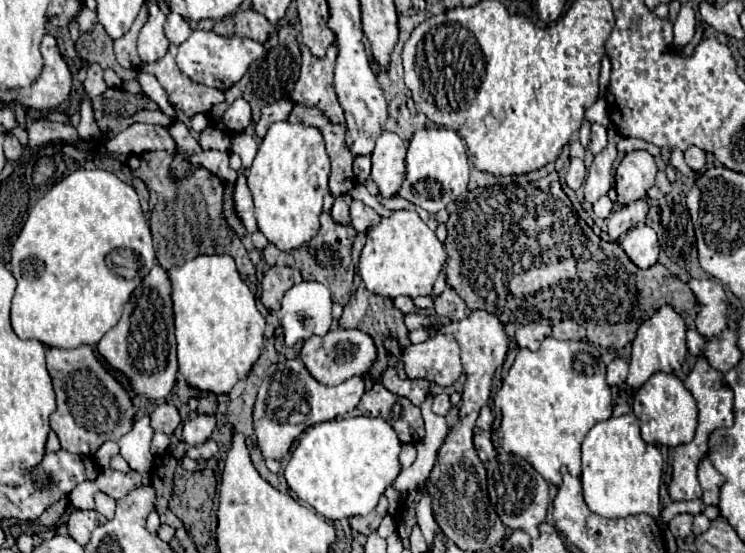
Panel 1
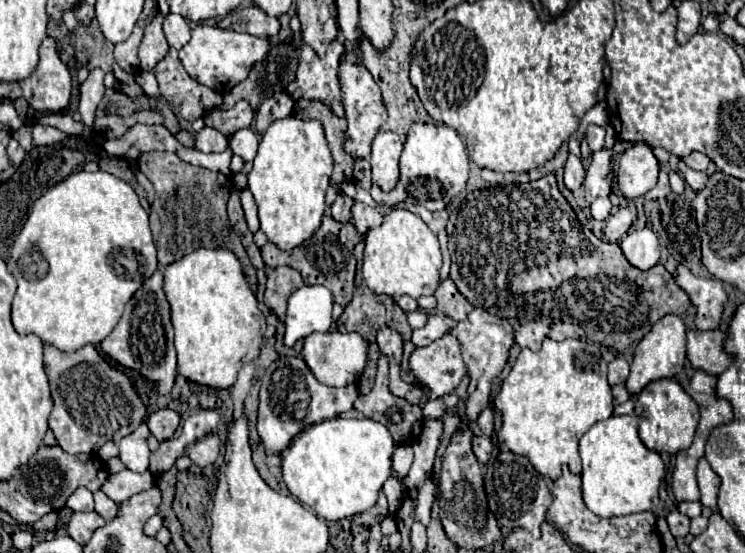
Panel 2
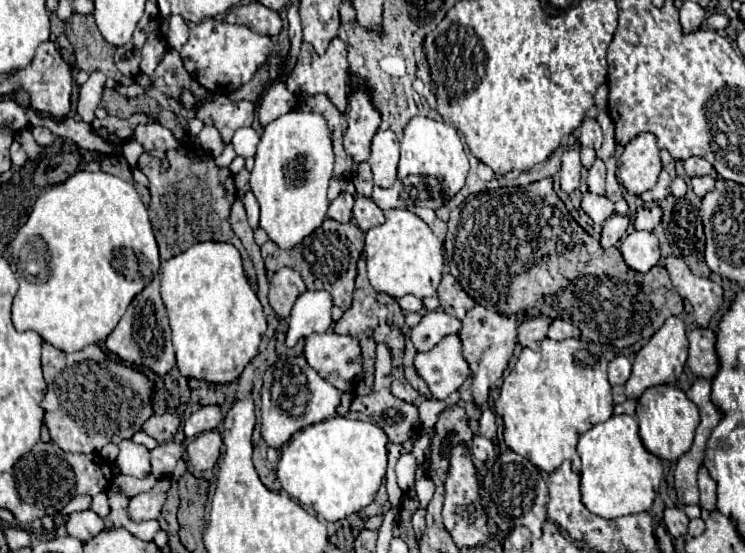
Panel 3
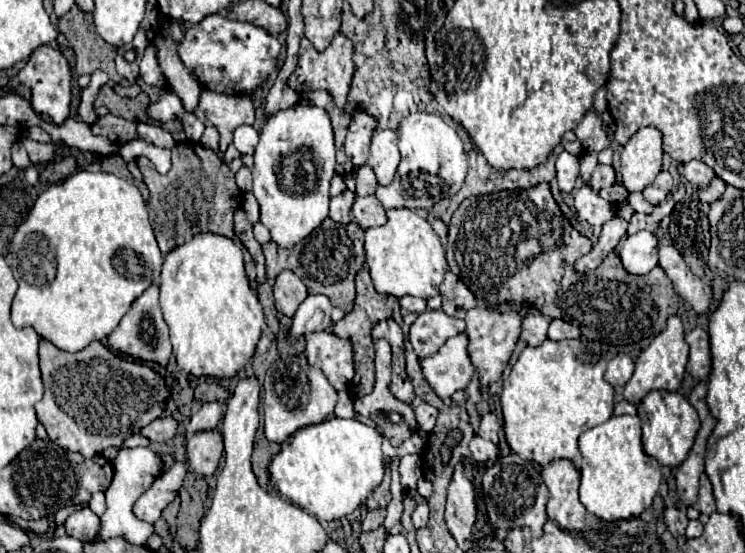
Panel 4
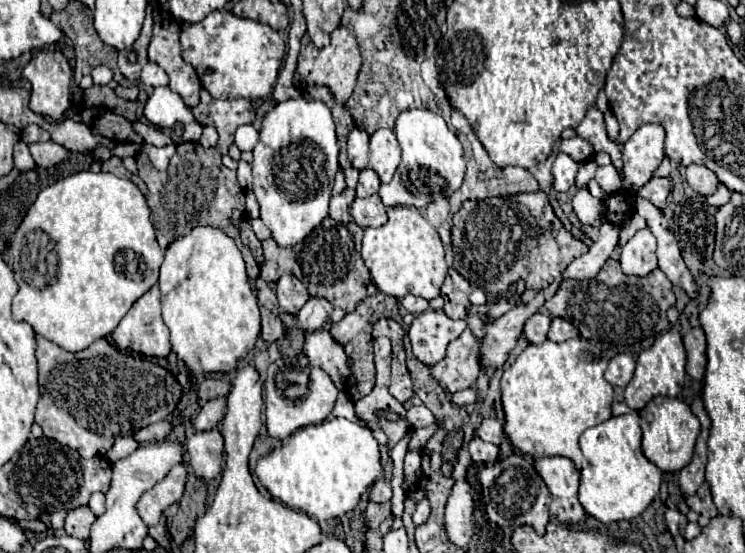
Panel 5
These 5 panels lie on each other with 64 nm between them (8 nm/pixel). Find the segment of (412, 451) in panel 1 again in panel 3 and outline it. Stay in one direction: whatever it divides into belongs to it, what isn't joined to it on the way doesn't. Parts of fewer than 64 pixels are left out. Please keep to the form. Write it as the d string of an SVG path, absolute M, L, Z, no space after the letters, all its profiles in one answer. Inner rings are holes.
M402 454L396 464L396 476L398 476L398 486L402 490L412 490L414 488L414 472L416 472L416 458L412 454Z

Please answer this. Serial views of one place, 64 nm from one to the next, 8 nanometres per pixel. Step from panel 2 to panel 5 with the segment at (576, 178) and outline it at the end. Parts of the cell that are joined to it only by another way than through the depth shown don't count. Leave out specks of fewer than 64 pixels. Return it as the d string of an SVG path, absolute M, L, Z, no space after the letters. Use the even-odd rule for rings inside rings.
M558 154L556 162L554 162L554 168L552 168L552 174L554 174L554 188L558 192L568 192L570 186L574 184L574 178L576 178L576 172L578 172L578 162L572 160L568 154Z

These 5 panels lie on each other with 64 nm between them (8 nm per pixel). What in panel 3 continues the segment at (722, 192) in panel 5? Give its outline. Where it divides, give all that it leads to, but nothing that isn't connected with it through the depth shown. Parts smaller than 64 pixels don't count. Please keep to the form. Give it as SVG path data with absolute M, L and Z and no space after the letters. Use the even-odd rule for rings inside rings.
M711 175L703 177L694 177L690 180L694 193L703 198L712 188L714 188L715 179Z

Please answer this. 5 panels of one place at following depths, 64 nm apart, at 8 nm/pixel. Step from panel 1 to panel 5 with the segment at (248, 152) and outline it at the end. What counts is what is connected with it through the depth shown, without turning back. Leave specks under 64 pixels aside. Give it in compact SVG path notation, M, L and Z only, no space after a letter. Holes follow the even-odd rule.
M248 124L248 126L240 126L238 130L236 130L236 146L244 152L244 150L252 150L254 146L256 146L256 142L258 142L258 130L252 126L252 124Z

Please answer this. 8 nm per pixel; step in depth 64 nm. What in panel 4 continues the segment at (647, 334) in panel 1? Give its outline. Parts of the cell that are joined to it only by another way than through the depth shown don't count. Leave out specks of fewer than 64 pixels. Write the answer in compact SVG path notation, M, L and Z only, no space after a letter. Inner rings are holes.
M670 316L664 332L660 332L650 342L650 346L646 350L642 350L640 356L636 358L636 370L626 384L626 396L624 398L632 404L638 404L650 390L670 390L670 392L678 390L682 376L684 376L686 362L688 362L688 344L684 340L682 320L678 316Z

